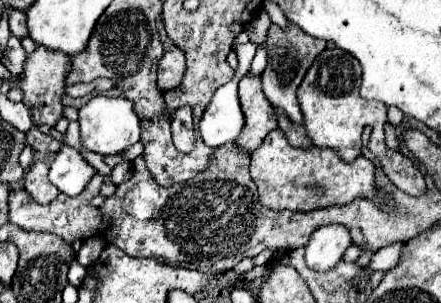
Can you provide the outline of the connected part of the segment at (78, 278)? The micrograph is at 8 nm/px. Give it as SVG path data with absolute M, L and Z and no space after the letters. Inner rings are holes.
M74 260L74 262L70 264L70 270L68 270L68 280L70 280L74 286L82 286L84 276L86 276L86 268Z

